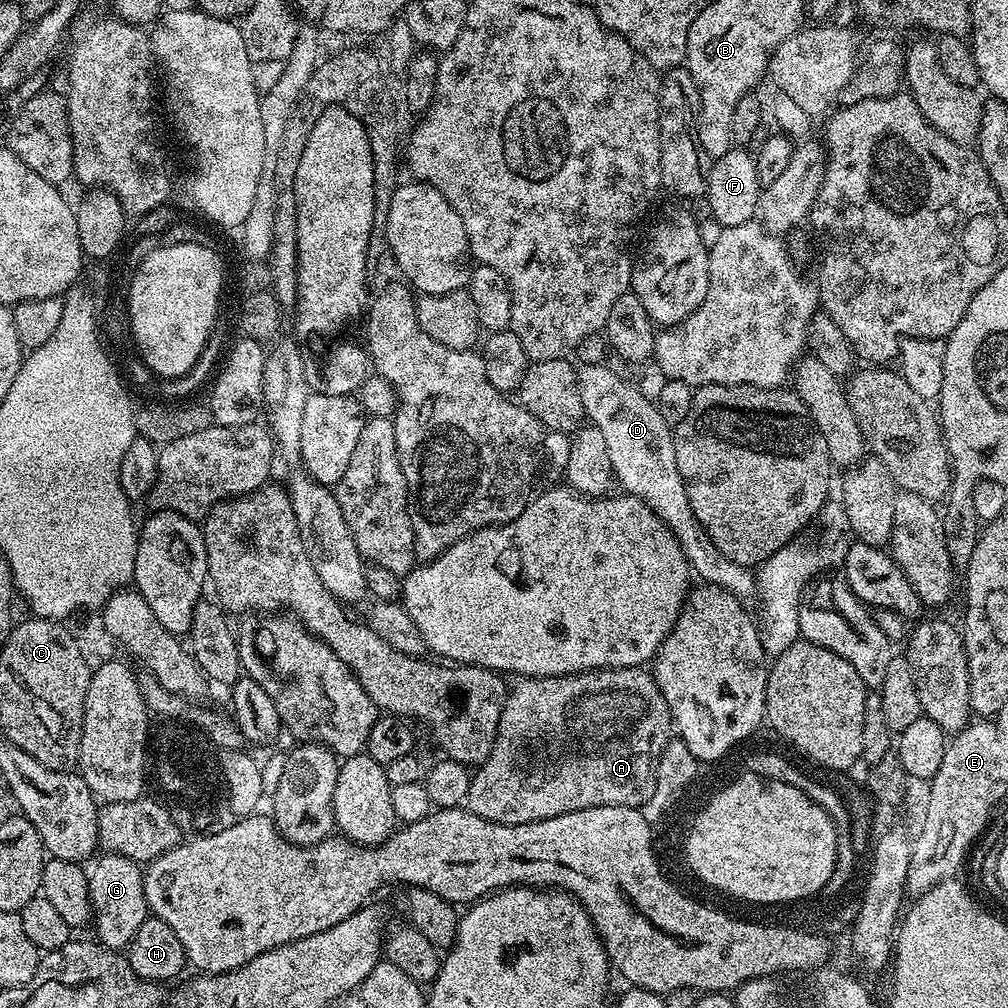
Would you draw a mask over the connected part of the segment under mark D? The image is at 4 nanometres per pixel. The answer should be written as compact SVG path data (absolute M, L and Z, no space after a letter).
M605 363L580 364L576 369L576 373L578 374L578 388L581 391L584 415L591 425L600 430L605 439L615 481L617 483L618 481L620 482L623 487L621 489L627 495L636 496L643 501L675 533L680 548L688 562L689 569L695 575L697 573L701 581L716 584L734 594L741 602L748 602L748 599L753 595L755 597L758 592L755 573L747 565L738 564L726 558L714 546L714 542L706 534L705 528L698 522L698 518L689 504L689 499L686 497L685 484L681 480L681 475L678 474L677 459L674 458L671 425L665 422L661 412L658 411L655 403L649 397L647 399L636 387L626 382L608 367L609 365Z

